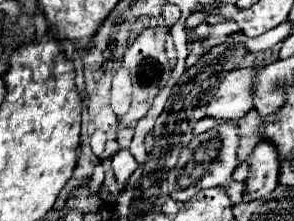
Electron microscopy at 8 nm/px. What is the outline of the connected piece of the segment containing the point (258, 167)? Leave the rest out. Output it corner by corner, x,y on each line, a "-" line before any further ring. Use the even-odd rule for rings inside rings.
258,143
248,157
250,173
246,177
248,199
262,199
278,187
278,155
272,143

